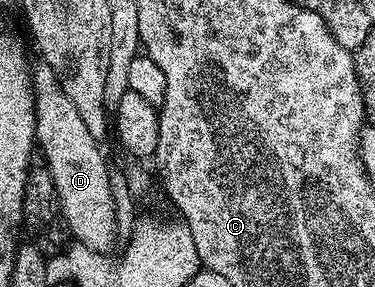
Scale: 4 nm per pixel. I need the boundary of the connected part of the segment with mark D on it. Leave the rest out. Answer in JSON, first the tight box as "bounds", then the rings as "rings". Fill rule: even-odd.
{"bounds":[31,63,117,253],"rings":[[[40,63],[31,77],[31,87],[35,90],[35,143],[38,151],[43,151],[49,174],[53,174],[53,186],[57,186],[57,198],[61,202],[63,220],[67,224],[70,239],[84,243],[91,250],[110,253],[115,244],[117,229],[115,226],[115,207],[113,206],[113,190],[111,189],[111,172],[107,168],[107,160],[103,157],[100,141],[89,134],[85,122],[77,115],[73,102],[65,95],[59,85],[59,75],[46,63]]]}

